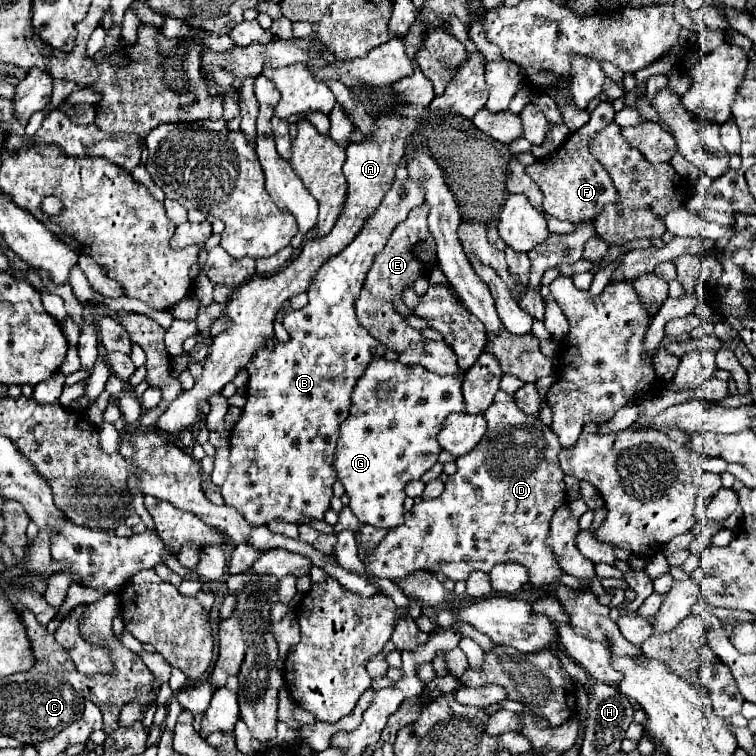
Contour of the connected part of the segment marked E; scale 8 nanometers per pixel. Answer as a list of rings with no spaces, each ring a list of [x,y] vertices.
[[[421,204],[419,208],[411,210],[411,216],[407,216],[407,220],[393,230],[387,246],[375,256],[375,262],[369,268],[363,288],[361,288],[361,294],[355,302],[359,324],[363,324],[363,328],[375,340],[379,340],[383,346],[387,346],[395,352],[401,352],[411,342],[419,342],[421,332],[411,328],[401,318],[401,314],[393,308],[391,300],[393,300],[393,296],[401,294],[405,286],[411,286],[415,282],[415,278],[419,278],[419,274],[423,274],[423,258],[425,258],[425,268],[431,268],[435,264],[433,246],[435,246],[435,242],[431,240],[431,234],[427,230],[427,206]]]

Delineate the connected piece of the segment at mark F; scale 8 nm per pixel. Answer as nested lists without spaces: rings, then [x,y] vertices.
[[[601,102],[593,112],[585,126],[581,126],[577,132],[573,132],[559,150],[555,150],[551,156],[545,156],[537,160],[535,164],[527,166],[525,172],[533,178],[533,182],[543,190],[543,204],[545,212],[557,220],[567,222],[589,222],[595,220],[595,216],[607,206],[607,204],[619,204],[619,192],[613,188],[611,176],[605,172],[605,168],[593,158],[589,152],[589,144],[595,138],[595,134],[609,126],[613,122],[613,106],[611,102]]]

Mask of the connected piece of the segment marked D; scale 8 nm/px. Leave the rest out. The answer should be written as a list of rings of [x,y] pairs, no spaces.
[[[503,390],[495,394],[493,404],[487,408],[483,416],[489,426],[487,436],[483,436],[483,440],[469,454],[463,454],[455,460],[457,472],[445,482],[445,490],[439,498],[415,504],[409,514],[405,512],[403,524],[391,528],[387,536],[379,542],[379,546],[365,556],[365,572],[369,576],[391,580],[391,576],[403,576],[403,572],[427,570],[441,572],[451,580],[467,580],[473,570],[491,572],[491,568],[497,564],[521,564],[529,572],[527,586],[535,590],[543,590],[547,586],[545,594],[559,600],[559,604],[563,606],[575,628],[579,628],[579,632],[587,632],[587,636],[605,644],[609,644],[607,636],[611,636],[613,652],[625,656],[639,656],[641,650],[621,636],[617,624],[609,618],[609,606],[601,606],[591,590],[573,590],[569,586],[555,584],[563,576],[563,570],[557,564],[553,548],[545,542],[549,538],[551,516],[557,504],[565,502],[565,474],[559,468],[557,460],[557,454],[561,450],[557,436],[537,416],[521,412],[515,404],[513,394],[507,394]]]

